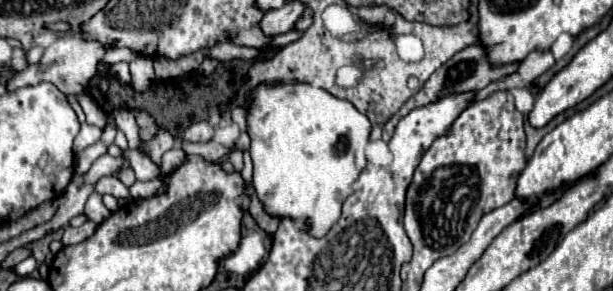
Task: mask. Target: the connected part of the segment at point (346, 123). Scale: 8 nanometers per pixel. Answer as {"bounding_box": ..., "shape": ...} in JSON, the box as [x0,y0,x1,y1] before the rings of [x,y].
{"bounding_box":[247,83,371,237],"shape":[[[287,83],[273,87],[257,87],[247,117],[247,133],[251,137],[249,155],[253,159],[253,185],[267,213],[291,219],[307,219],[309,231],[323,237],[341,217],[341,205],[351,195],[351,185],[365,169],[365,145],[371,133],[371,121],[359,113],[349,101],[337,99],[319,87],[307,83]]]}

